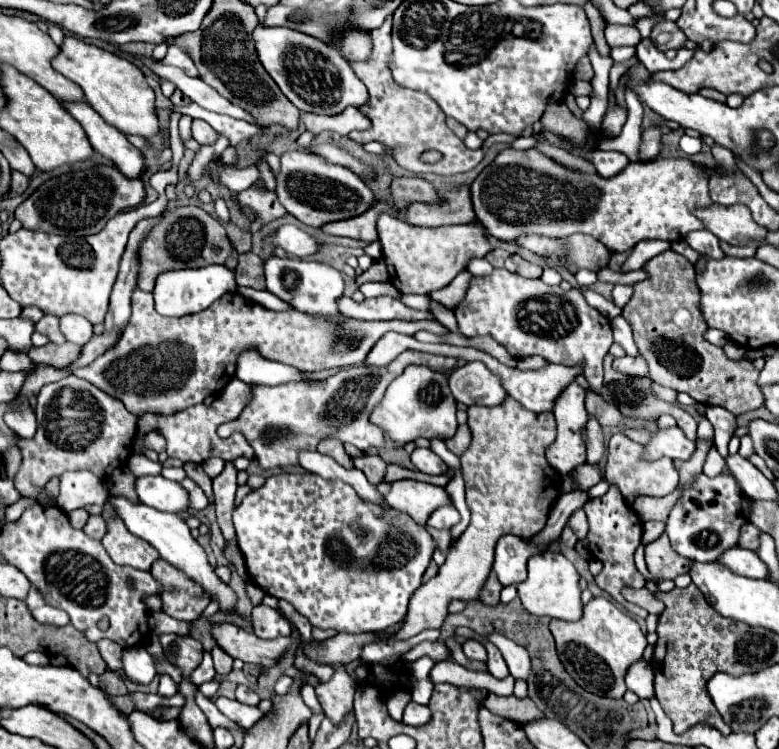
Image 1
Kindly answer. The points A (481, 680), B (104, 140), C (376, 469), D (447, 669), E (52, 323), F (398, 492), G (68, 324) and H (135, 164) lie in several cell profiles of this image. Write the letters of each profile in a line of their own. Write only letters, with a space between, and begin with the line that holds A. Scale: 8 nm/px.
A D
B H
C
E
F
G

